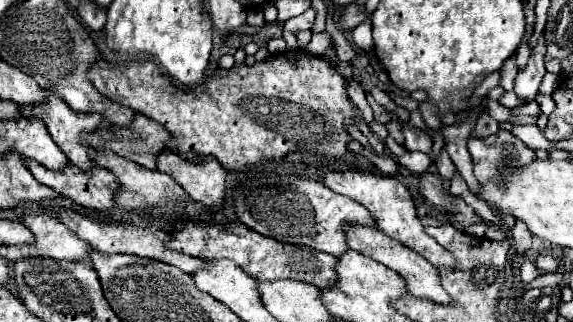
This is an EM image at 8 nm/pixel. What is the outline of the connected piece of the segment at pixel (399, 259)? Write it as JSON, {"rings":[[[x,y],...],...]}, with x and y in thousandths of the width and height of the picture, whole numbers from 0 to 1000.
{"rings":[[[606,696],[602,702],[602,727],[606,727],[606,758],[609,770],[651,801],[654,814],[665,814],[668,826],[682,832],[686,845],[693,845],[703,870],[707,870],[707,888],[710,888],[710,907],[717,919],[728,919],[728,925],[745,925],[745,932],[759,932],[759,938],[784,938],[784,913],[773,907],[770,894],[770,876],[766,876],[766,845],[759,826],[752,826],[749,814],[742,814],[738,795],[724,789],[717,770],[703,770],[703,758],[689,752],[689,745],[679,745],[672,727],[658,720],[654,708],[644,708],[644,702],[630,702],[630,696]]]}

